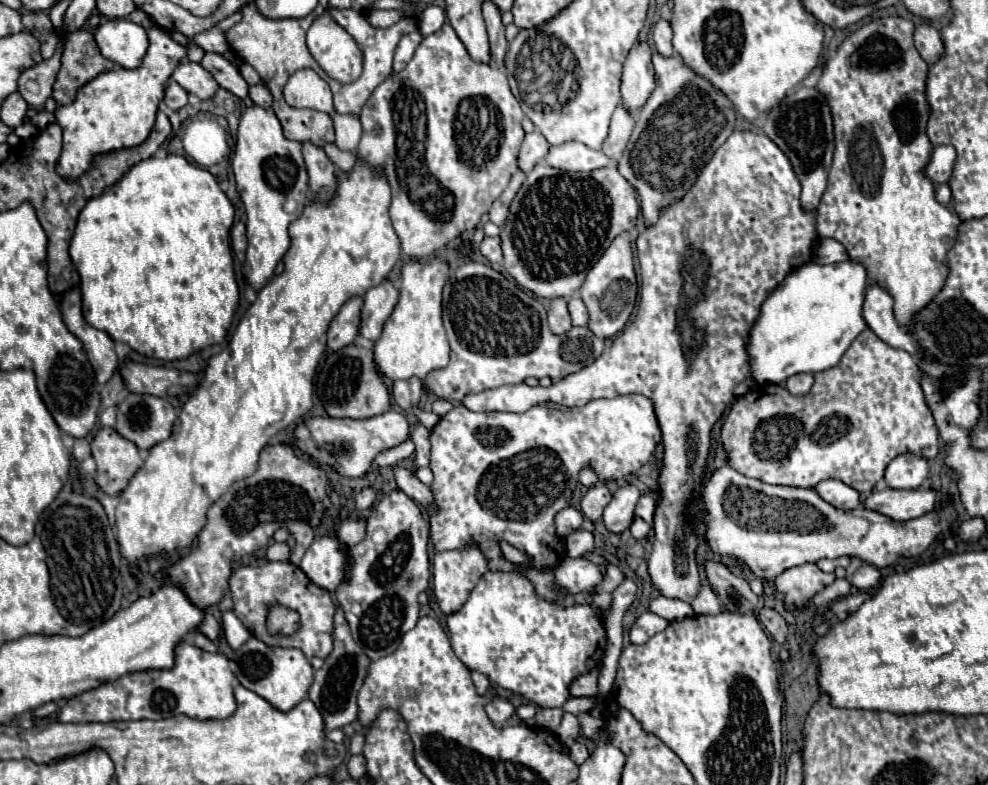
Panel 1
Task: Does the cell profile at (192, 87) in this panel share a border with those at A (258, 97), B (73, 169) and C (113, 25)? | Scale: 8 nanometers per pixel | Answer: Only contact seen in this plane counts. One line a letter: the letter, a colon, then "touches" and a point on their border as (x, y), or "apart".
A: apart
B: touches (175, 67)
C: apart

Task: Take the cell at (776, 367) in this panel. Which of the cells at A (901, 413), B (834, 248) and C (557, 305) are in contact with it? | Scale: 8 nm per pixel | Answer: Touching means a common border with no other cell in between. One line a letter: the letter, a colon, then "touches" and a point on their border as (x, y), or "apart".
A: touches (843, 353)
B: touches (829, 263)
C: apart

